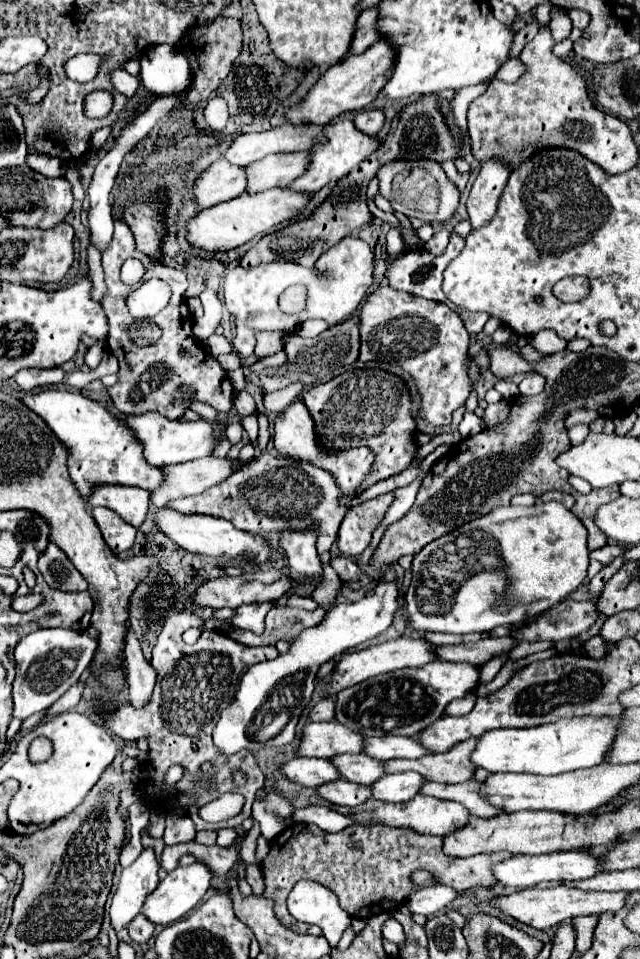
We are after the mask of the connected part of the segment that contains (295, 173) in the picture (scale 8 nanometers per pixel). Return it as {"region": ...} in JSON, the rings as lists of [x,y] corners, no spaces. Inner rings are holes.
{"region":[[[309,152],[273,154],[245,166],[247,194],[257,194],[267,188],[287,188],[289,182],[299,178],[309,164]]]}

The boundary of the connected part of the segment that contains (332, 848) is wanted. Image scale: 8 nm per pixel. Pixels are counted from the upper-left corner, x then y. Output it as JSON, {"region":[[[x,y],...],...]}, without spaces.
{"region":[[[289,824],[275,840],[271,840],[271,850],[263,860],[265,878],[265,898],[271,894],[275,902],[275,916],[281,924],[297,934],[319,936],[319,928],[313,924],[303,924],[293,920],[287,912],[287,896],[299,880],[313,880],[329,888],[339,898],[339,906],[353,918],[371,918],[379,912],[395,912],[407,902],[411,892],[421,890],[411,882],[415,870],[427,870],[433,878],[457,892],[479,886],[493,886],[497,880],[491,874],[491,866],[511,854],[475,854],[473,858],[451,858],[443,852],[441,836],[415,834],[403,828],[383,828],[383,826],[349,826],[341,832],[329,834],[315,824]]]}

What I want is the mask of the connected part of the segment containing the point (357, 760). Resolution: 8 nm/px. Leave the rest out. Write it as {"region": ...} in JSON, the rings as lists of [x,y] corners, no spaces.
{"region":[[[341,754],[341,756],[329,758],[329,762],[337,768],[337,772],[341,772],[345,780],[355,784],[371,786],[373,782],[385,776],[383,762],[373,760],[365,754]]]}

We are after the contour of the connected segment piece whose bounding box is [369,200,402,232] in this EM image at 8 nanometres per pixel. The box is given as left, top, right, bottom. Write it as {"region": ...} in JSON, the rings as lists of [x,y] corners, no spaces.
{"region":[[[369,200],[369,210],[373,212],[373,216],[377,216],[377,218],[387,222],[392,228],[398,229],[399,232],[402,231],[402,225],[398,218],[396,218],[393,213],[385,213],[383,210],[379,210],[379,208],[375,206],[375,202],[373,202],[373,200]]]}

